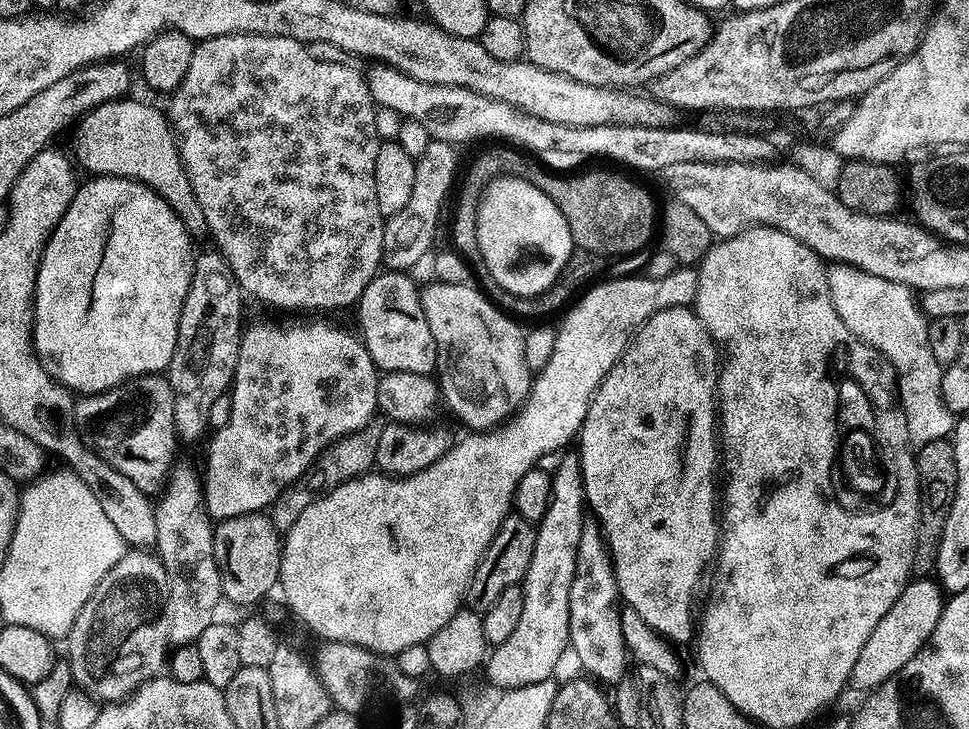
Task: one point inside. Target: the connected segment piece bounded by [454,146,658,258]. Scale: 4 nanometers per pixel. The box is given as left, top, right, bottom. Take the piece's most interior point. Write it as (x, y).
(608, 215)

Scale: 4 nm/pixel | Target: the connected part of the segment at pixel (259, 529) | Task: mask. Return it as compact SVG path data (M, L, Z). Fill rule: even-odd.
M264 512L238 514L234 518L219 521L212 529L214 558L220 571L224 591L223 599L232 604L256 604L271 588L277 587L280 578L280 557L282 555L282 532L274 526L271 515Z

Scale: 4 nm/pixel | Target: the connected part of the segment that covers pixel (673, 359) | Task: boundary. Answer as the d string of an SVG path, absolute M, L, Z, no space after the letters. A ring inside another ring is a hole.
M674 306L658 310L633 336L619 362L608 371L598 390L588 403L586 418L578 433L578 455L584 479L584 499L591 515L598 521L604 539L608 542L608 553L612 555L614 574L618 582L621 601L627 607L638 610L638 618L646 622L669 642L684 644L694 636L694 612L692 616L692 595L704 567L713 563L718 547L718 484L712 479L718 476L718 356L717 345L709 336L706 326L691 307Z

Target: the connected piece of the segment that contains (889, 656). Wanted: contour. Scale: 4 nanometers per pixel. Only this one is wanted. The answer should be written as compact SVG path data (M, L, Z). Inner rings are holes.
M916 578L908 583L902 594L898 594L898 602L894 602L894 606L886 610L882 622L874 626L874 634L870 634L866 646L862 646L862 654L858 654L858 659L854 661L851 687L874 690L882 686L882 682L898 674L898 670L902 670L902 666L906 666L906 662L910 662L910 658L914 658L914 654L922 650L930 634L934 634L945 603L942 589L935 579Z

